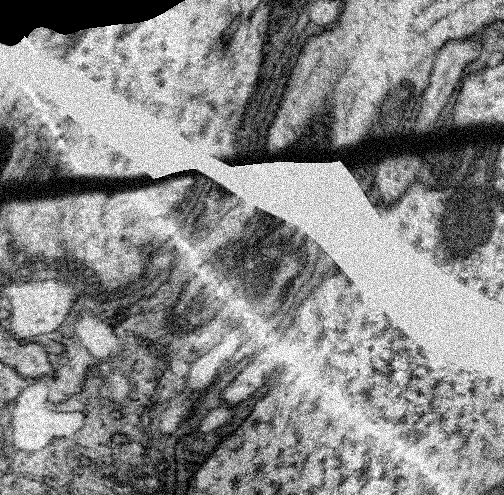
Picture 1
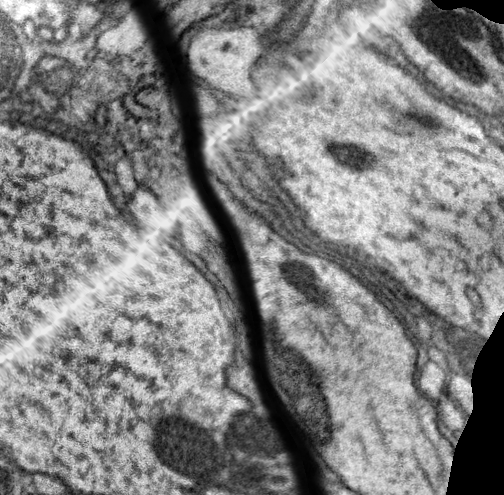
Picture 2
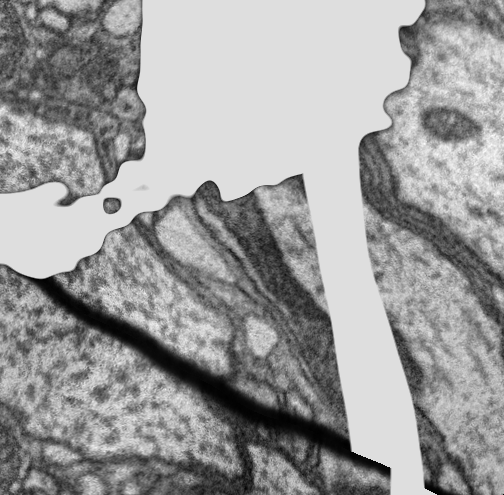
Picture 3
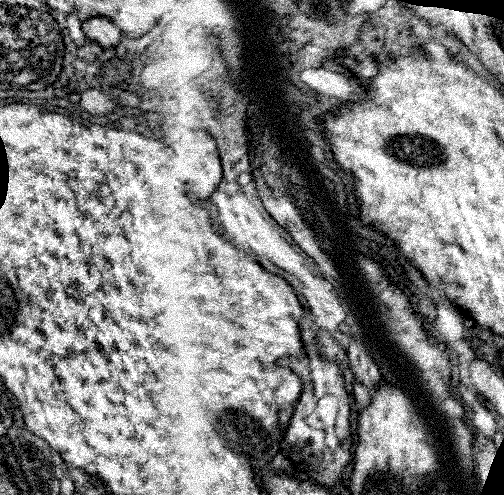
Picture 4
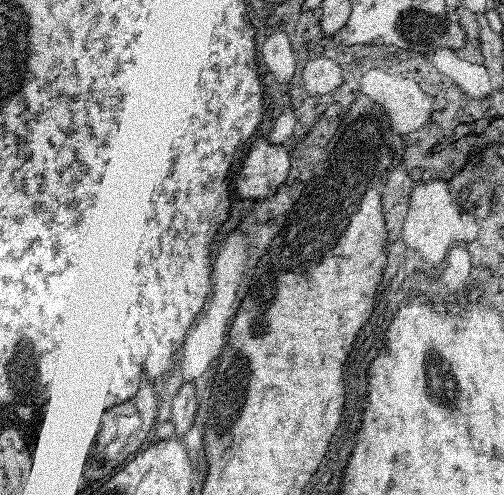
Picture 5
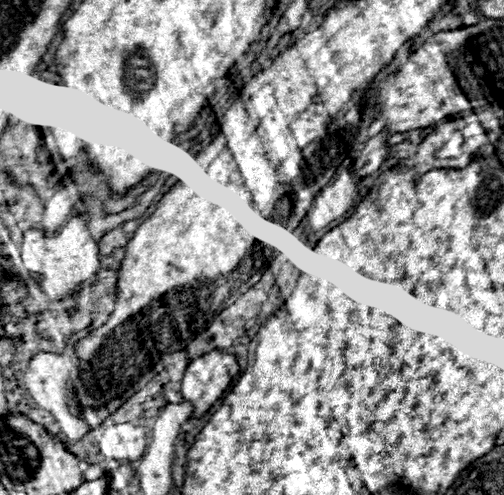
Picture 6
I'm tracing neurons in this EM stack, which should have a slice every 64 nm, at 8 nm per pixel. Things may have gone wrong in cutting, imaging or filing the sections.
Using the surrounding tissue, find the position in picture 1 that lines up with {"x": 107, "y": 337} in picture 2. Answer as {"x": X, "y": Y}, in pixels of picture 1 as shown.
{"x": 374, "y": 381}

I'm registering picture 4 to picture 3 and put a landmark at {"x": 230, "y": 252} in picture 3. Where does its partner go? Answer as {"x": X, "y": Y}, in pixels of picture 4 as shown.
{"x": 291, "y": 233}

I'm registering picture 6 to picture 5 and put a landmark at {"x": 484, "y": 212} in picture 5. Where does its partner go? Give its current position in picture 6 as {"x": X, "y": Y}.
{"x": 18, "y": 261}

